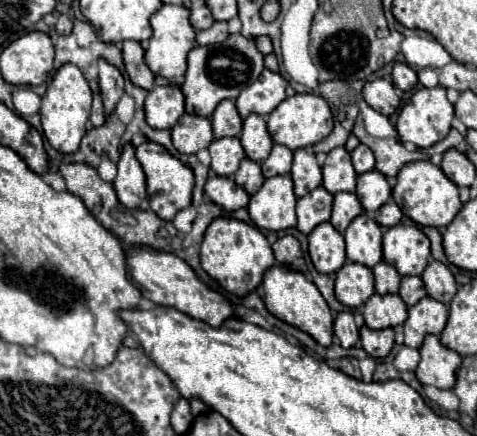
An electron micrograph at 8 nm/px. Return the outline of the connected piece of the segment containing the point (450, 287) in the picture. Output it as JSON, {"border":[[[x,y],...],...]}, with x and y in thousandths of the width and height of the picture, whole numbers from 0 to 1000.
{"border":[[[906,596],[885,624],[885,642],[889,642],[897,679],[906,679],[910,688],[927,697],[943,697],[943,688],[956,674],[956,642],[935,606]]]}

